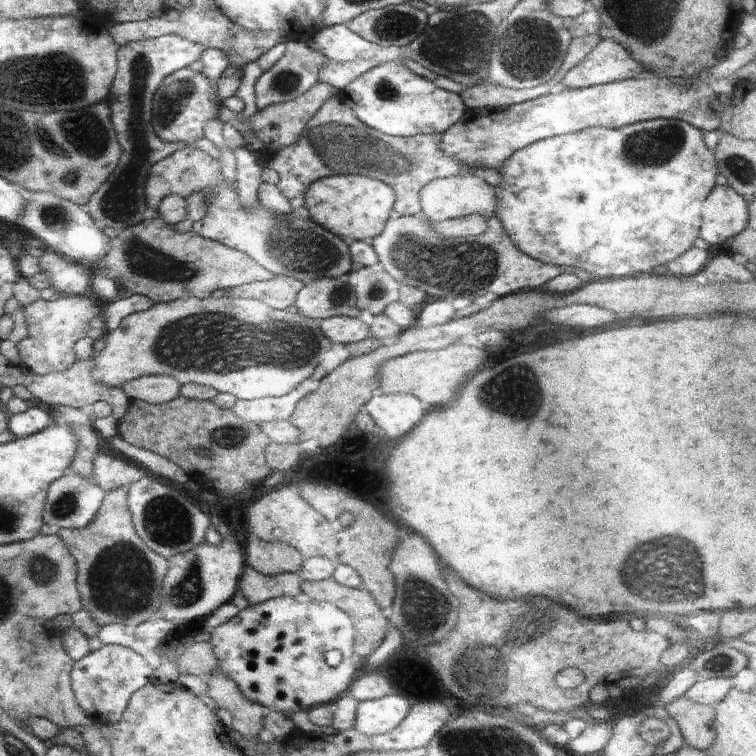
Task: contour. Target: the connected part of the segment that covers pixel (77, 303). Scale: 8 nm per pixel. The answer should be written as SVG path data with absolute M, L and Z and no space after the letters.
M64 295L54 302L38 300L24 308L24 318L28 326L28 340L24 342L24 358L36 366L36 374L44 374L44 370L66 370L76 362L74 356L75 342L90 332L90 320L103 316L104 310L96 304L94 295Z

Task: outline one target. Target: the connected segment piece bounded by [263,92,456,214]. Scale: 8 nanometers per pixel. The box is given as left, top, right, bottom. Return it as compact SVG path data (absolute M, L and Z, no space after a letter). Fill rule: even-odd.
M334 92L305 124L298 140L284 149L278 149L274 155L268 155L268 158L263 160L263 165L278 173L280 178L278 190L290 202L292 208L304 206L304 194L308 186L324 176L348 172L348 174L366 174L366 176L378 178L378 168L392 170L392 172L398 170L402 174L402 176L396 176L398 180L396 178L378 178L378 180L394 188L396 192L394 210L398 214L418 214L420 212L420 200L418 200L420 188L432 182L434 178L456 174L456 170L452 170L452 160L446 158L446 164L444 164L444 156L438 144L440 144L440 138L436 140L436 136L422 134L414 138L394 138L369 126L364 126L358 118L354 118L354 112L348 106L344 106L344 102L339 99L338 92ZM344 146L346 146L346 170L344 170ZM394 158L398 158L398 168L396 168Z

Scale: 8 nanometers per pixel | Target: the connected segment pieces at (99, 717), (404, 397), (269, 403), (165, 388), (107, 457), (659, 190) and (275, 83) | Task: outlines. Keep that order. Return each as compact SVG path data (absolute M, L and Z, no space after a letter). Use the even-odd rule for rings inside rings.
M98 645L92 652L75 661L71 670L71 685L77 703L86 715L98 723L118 722L134 691L142 688L152 674L147 661L123 645Z
M410 394L374 396L374 398L370 398L366 408L368 408L370 416L374 418L374 422L390 438L404 436L424 416L424 408L422 408L420 400Z
M294 388L294 392L282 396L282 398L260 398L260 400L238 400L234 406L234 414L244 418L246 422L268 422L268 420L286 420L292 416L296 402L302 394L306 394L304 388Z
M142 376L122 386L130 400L144 400L148 404L164 404L178 396L180 384L168 376Z
M100 454L94 460L94 480L103 491L124 489L144 478L146 472L122 458L116 458L112 454Z
M648 120L648 122L638 122L626 128L618 130L606 130L606 128L590 128L578 134L566 134L566 136L556 136L548 138L542 142L536 142L528 148L522 148L514 152L504 164L502 164L502 188L498 190L498 218L502 226L506 228L510 240L520 248L524 254L546 262L554 266L572 266L572 268L586 268L594 278L626 278L626 276L636 276L640 272L652 272L656 266L662 266L670 262L672 258L680 256L686 252L694 240L698 238L698 228L700 228L700 206L704 204L706 196L712 192L716 184L716 160L712 150L706 148L704 144L704 134L678 120Z
M305 39L286 40L286 43L285 53L280 60L271 69L263 72L255 82L255 103L258 111L270 105L294 100L304 94L320 82L320 71L329 61L323 52L308 46Z

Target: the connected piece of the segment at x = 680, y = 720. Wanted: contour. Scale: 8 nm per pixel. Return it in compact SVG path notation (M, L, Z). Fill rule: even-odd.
M680 700L666 706L666 712L676 720L684 740L698 748L708 750L714 742L714 710L708 706L696 706L688 700Z

